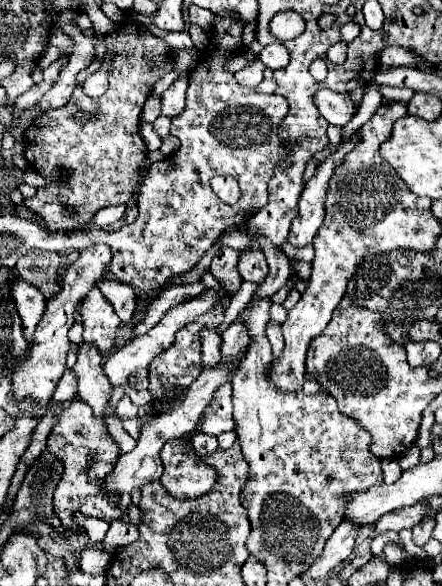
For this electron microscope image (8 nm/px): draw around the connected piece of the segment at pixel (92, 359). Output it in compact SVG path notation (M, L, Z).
M81 344L79 348L75 374L79 376L79 398L93 408L97 420L105 422L113 386L103 372L103 358L89 344Z

